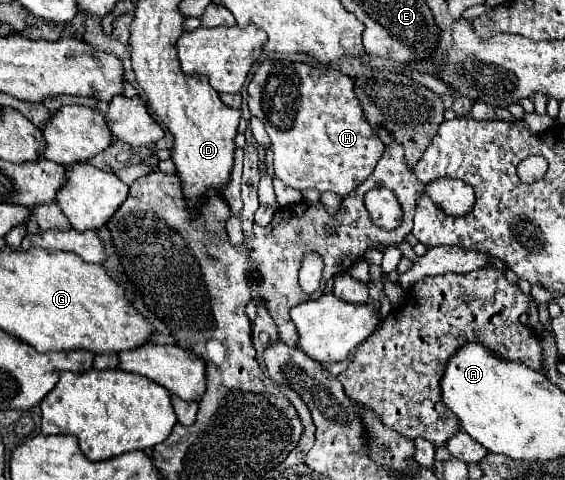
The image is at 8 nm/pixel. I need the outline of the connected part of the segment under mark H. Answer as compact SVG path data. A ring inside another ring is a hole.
M263 61L253 75L247 93L249 93L249 111L255 115L267 129L267 135L273 145L273 167L275 175L293 189L317 189L333 191L337 195L349 195L357 189L375 169L377 161L381 159L385 145L381 139L371 131L363 115L363 107L353 91L353 79L343 75L331 67L315 67L305 63L291 63L291 61Z

